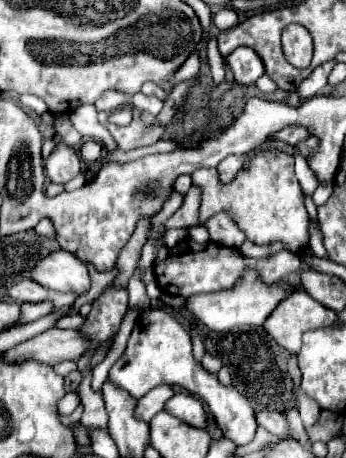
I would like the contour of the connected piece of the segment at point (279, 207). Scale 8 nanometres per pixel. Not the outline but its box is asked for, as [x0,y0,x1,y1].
[192,151,310,250]

